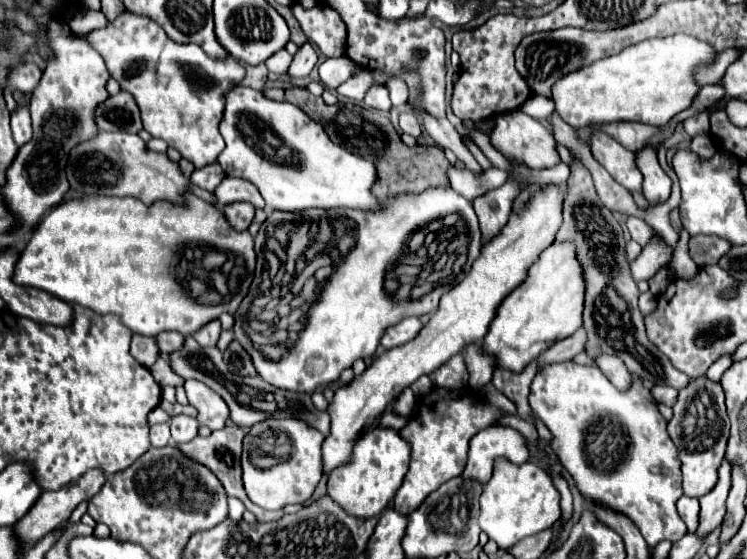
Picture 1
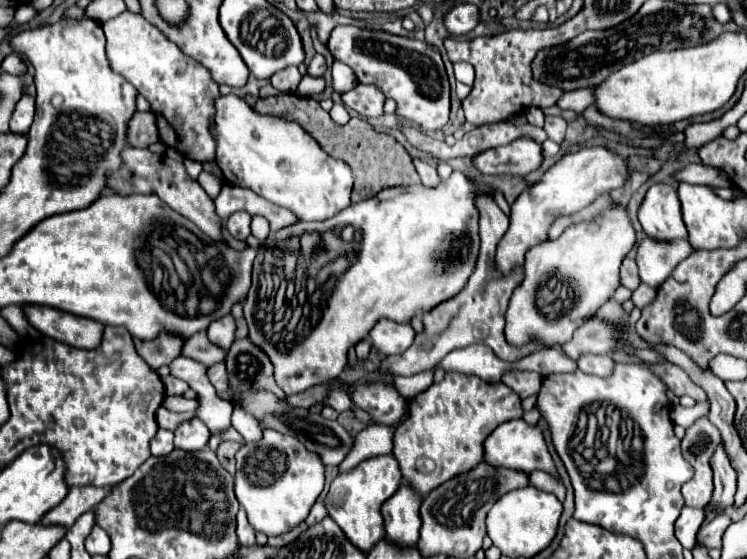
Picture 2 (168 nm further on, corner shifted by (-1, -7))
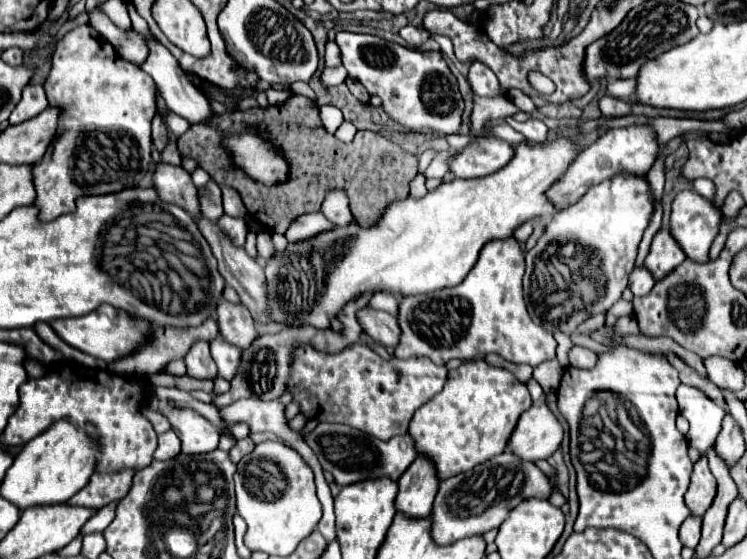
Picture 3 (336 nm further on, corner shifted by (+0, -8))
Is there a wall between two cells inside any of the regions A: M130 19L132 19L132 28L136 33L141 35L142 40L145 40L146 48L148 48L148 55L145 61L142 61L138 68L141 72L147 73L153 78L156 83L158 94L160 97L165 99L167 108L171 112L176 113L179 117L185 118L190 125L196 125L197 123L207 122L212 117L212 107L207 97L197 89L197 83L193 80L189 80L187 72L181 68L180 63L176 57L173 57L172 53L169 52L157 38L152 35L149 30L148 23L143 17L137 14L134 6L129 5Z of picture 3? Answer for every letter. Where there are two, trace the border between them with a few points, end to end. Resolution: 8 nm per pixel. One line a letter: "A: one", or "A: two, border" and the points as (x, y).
A: one

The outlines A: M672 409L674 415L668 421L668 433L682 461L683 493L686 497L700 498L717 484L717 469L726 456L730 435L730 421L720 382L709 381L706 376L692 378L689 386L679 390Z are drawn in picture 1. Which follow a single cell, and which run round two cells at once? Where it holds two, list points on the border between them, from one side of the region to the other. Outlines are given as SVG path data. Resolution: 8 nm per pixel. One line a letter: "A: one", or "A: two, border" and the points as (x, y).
A: one

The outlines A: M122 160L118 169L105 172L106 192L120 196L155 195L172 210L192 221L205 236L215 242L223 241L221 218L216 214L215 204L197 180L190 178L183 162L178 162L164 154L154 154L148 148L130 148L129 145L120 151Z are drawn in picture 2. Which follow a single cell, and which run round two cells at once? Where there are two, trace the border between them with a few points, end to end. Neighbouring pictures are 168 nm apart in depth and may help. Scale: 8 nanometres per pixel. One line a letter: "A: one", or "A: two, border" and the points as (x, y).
A: one

